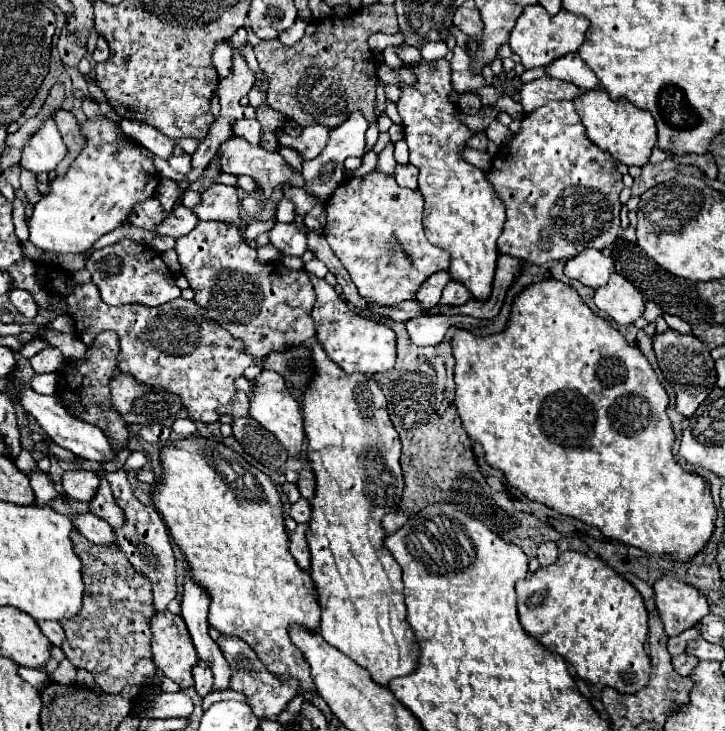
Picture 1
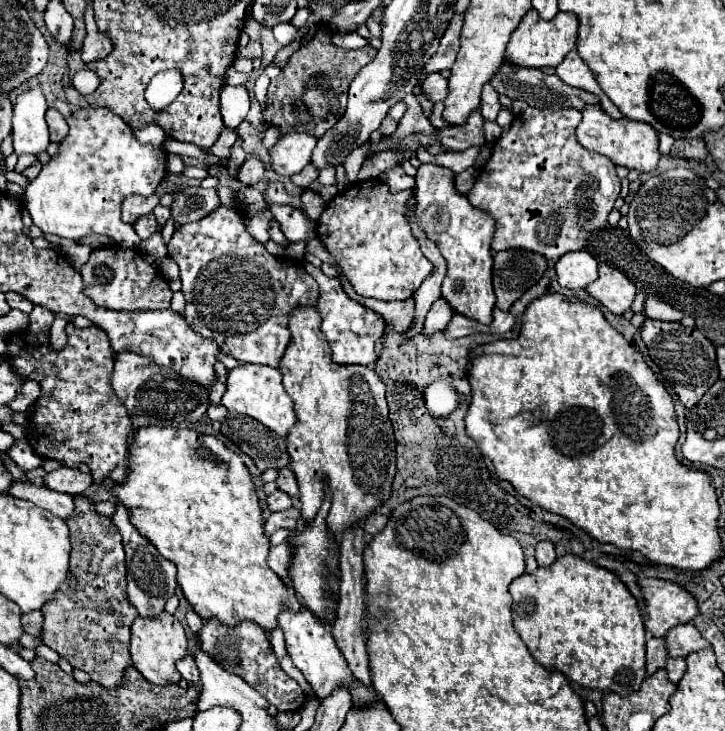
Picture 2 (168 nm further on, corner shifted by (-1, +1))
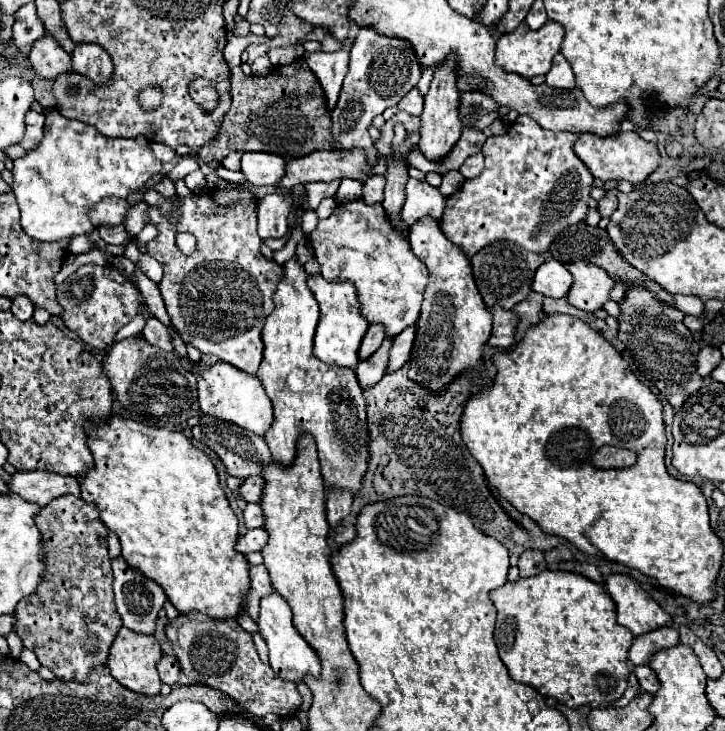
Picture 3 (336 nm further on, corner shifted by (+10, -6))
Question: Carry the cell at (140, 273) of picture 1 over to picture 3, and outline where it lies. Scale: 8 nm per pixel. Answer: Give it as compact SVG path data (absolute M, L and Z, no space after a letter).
M85 264L57 286L57 300L65 310L61 316L65 320L65 326L75 330L91 348L97 350L105 350L107 344L113 342L115 332L131 322L139 310L145 310L149 316L149 310L141 304L141 298L143 296L139 288L115 266Z

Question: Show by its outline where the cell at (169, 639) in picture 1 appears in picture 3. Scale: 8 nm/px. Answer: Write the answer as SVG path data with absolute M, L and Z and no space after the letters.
M121 626L121 630L111 646L111 652L109 652L107 668L111 670L111 676L125 688L139 692L139 694L155 696L161 692L161 686L163 686L163 682L159 680L159 674L157 674L157 660L161 660L161 656L163 656L163 648L155 636L129 632L129 628Z

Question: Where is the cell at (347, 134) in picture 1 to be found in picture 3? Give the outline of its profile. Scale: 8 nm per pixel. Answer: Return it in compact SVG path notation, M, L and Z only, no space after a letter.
M361 28L351 48L349 72L343 80L339 102L331 112L331 140L337 148L375 148L369 136L369 126L375 116L383 114L389 106L397 106L399 100L417 86L421 78L421 64L407 40L379 34L375 28Z

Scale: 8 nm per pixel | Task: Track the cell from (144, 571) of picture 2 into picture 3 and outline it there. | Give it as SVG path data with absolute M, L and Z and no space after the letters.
M123 556L115 558L111 562L113 566L113 592L115 592L115 604L117 604L117 612L121 614L121 620L127 628L135 630L135 632L143 632L143 634L153 634L155 632L155 620L157 620L157 612L163 608L163 602L167 600L165 592L159 588L159 584L155 580L147 580L145 574L137 572L135 568L131 568Z

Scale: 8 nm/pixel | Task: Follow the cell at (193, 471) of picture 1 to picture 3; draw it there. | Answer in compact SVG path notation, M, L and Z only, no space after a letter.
M111 416L101 428L91 426L87 432L95 468L81 478L81 498L95 504L105 526L119 536L123 558L161 584L179 612L205 612L213 618L235 620L243 612L243 598L249 590L249 562L235 550L239 518L229 506L213 460L181 432L145 426L121 416Z

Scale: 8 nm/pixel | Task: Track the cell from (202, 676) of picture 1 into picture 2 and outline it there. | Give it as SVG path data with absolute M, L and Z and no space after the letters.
M184 655L178 663L176 663L178 673L188 681L188 683L198 683L200 681L200 671L196 667L196 661L192 655Z

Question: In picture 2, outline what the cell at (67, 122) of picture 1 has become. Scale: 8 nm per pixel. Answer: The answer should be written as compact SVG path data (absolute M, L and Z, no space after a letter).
M50 107L50 109L46 111L46 123L48 123L48 129L50 129L50 141L54 141L54 143L62 141L64 135L68 133L68 123L66 123L66 119L64 119L54 107Z

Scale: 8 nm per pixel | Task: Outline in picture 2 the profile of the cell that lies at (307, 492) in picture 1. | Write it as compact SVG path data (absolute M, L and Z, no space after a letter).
M284 467L278 471L276 475L276 487L280 491L284 491L290 499L294 499L298 503L298 497L300 497L300 491L296 489L296 477L292 477L292 471L290 467Z

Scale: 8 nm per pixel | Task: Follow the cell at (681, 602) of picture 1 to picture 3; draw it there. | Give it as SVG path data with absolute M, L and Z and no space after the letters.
M611 574L605 578L605 588L617 604L617 622L641 636L661 626L669 626L673 618L629 576Z

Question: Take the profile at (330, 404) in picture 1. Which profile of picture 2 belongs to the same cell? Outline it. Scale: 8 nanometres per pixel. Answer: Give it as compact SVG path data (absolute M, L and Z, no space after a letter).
M296 305L288 329L290 343L278 369L298 417L286 435L286 451L300 489L302 519L310 521L318 513L318 505L324 499L324 479L328 479L332 507L326 521L328 529L340 537L352 521L366 519L392 493L396 439L388 419L384 383L366 365L338 365L332 361L330 345L320 331L316 305Z

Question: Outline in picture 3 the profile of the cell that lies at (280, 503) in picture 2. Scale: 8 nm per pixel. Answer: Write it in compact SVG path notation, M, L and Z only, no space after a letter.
M257 502L247 504L247 508L245 508L243 514L245 514L245 524L247 524L247 528L259 528L259 526L265 524L265 516L263 516L263 512L261 512L261 504L257 504Z

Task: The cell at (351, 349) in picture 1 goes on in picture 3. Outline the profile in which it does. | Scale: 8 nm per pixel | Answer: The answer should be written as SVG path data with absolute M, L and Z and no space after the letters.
M311 276L307 280L315 300L319 302L319 326L315 332L315 346L313 346L313 354L325 362L325 364L333 364L333 366L345 366L345 368L355 368L359 362L359 346L361 340L369 328L367 320L361 316L359 312L359 302L357 302L357 292L355 286L351 282L329 282L323 276Z

